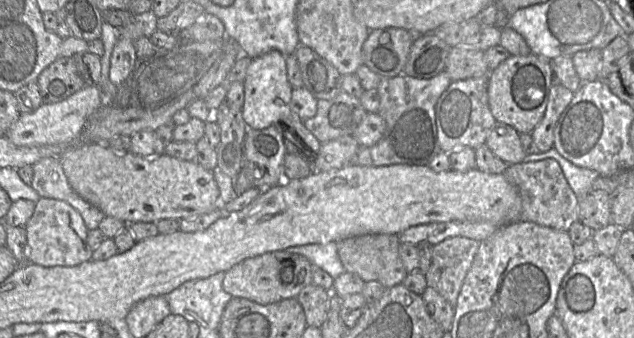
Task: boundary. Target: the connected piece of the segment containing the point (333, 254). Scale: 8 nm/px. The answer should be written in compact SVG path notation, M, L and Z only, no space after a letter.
M336 242L293 246L286 251L306 257L314 268L326 271L333 279L346 272L339 259Z

